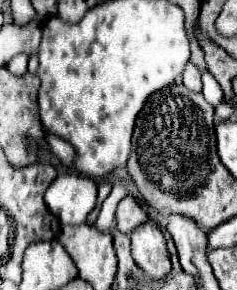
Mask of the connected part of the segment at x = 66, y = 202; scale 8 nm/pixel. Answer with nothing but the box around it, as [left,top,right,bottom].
[45,174,97,224]

